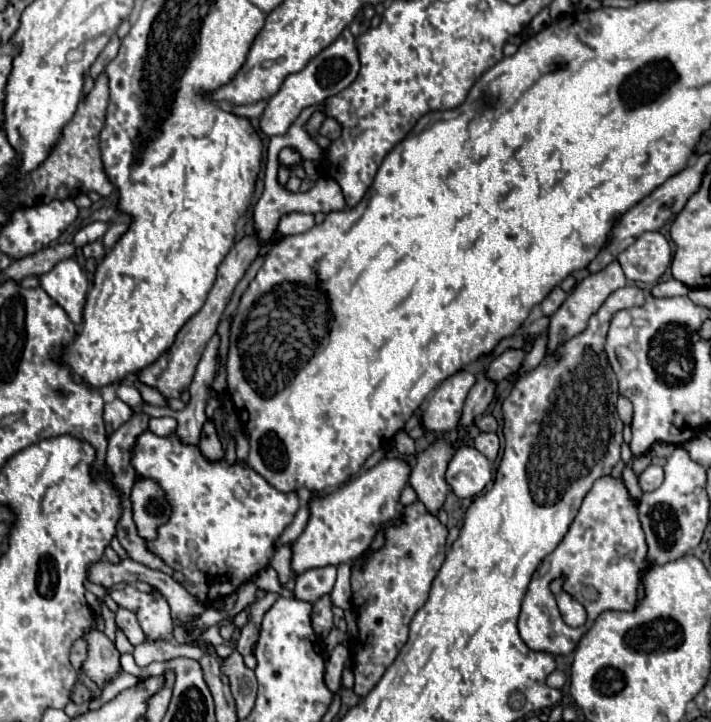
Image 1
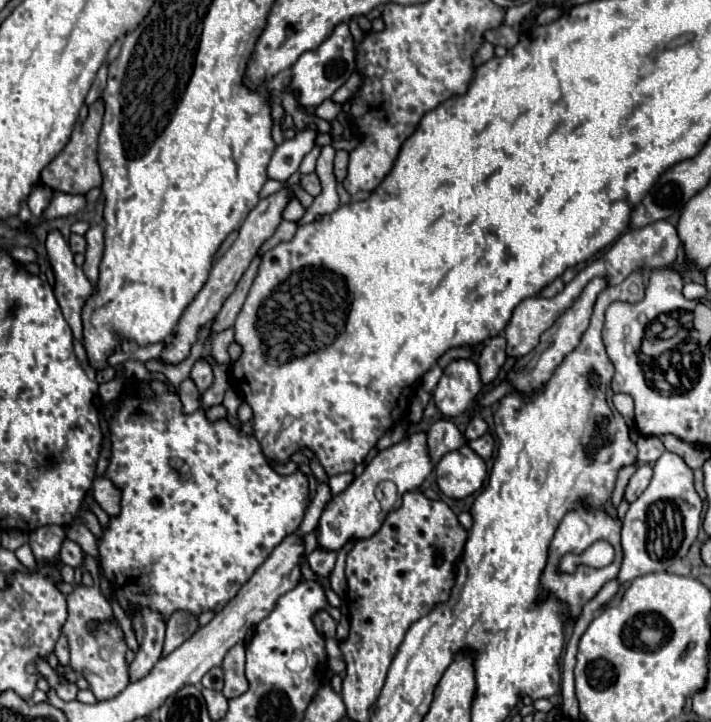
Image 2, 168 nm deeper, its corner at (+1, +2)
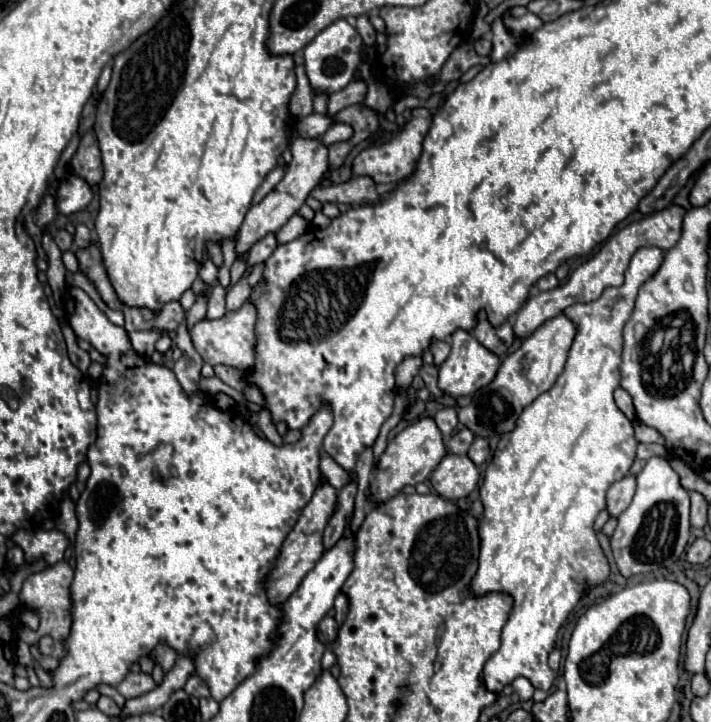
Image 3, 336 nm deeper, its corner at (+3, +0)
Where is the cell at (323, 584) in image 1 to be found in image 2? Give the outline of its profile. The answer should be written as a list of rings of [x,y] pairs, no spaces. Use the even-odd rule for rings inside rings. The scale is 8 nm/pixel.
[[[314,549],[310,555],[308,555],[308,565],[310,569],[318,575],[318,577],[328,577],[334,569],[334,563],[336,563],[336,553],[322,553],[322,549]]]

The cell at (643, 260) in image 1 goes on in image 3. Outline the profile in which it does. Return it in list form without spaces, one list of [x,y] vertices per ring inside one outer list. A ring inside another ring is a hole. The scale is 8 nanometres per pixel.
[[[670,205],[654,215],[648,215],[640,221],[634,221],[630,223],[628,227],[624,227],[622,231],[618,231],[616,235],[612,235],[602,247],[598,253],[592,255],[592,259],[584,261],[580,267],[576,267],[576,271],[570,275],[570,279],[552,289],[552,291],[544,291],[544,293],[538,293],[536,297],[528,299],[528,303],[524,303],[518,311],[518,317],[516,317],[516,323],[514,323],[514,333],[518,337],[524,337],[524,335],[530,335],[536,327],[540,327],[540,323],[544,323],[544,319],[552,319],[556,315],[562,313],[564,307],[572,305],[572,303],[588,303],[592,299],[598,299],[602,295],[602,291],[606,287],[618,287],[622,281],[624,281],[624,271],[630,263],[630,257],[634,255],[636,249],[640,247],[646,247],[646,245],[656,245],[660,247],[662,251],[668,251],[676,245],[676,241],[680,239],[680,233],[682,233],[682,217],[684,217],[686,209],[680,207],[680,205]]]

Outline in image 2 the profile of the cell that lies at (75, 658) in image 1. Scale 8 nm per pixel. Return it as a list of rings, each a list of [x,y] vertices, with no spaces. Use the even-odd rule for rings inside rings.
[[[60,635],[58,643],[56,643],[56,649],[54,649],[54,655],[58,657],[58,663],[60,665],[70,665],[70,649],[68,649],[68,639],[66,635]]]

